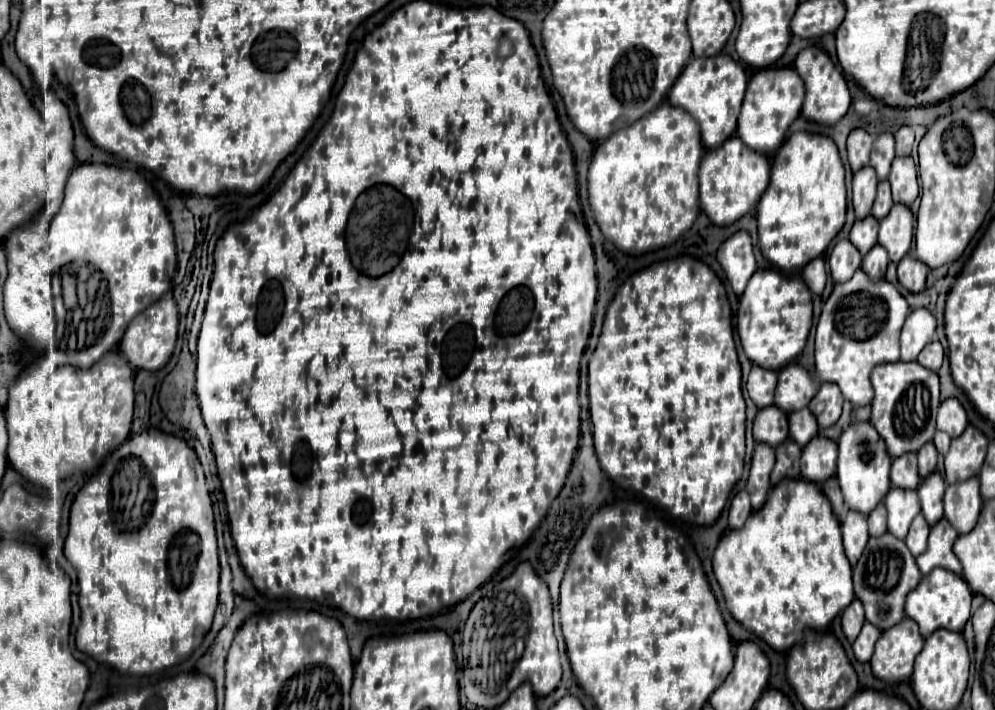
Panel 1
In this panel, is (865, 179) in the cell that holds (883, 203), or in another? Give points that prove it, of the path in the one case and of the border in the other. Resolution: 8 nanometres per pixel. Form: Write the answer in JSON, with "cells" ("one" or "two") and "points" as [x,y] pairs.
{"cells":"two","points":[[871,215],[872,207],[875,203],[877,186],[879,185],[880,181]]}

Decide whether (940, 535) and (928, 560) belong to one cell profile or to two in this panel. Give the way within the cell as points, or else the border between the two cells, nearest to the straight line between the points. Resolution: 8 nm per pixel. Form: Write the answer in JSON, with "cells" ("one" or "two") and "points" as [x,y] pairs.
{"cells":"one","points":[[937,548]]}

